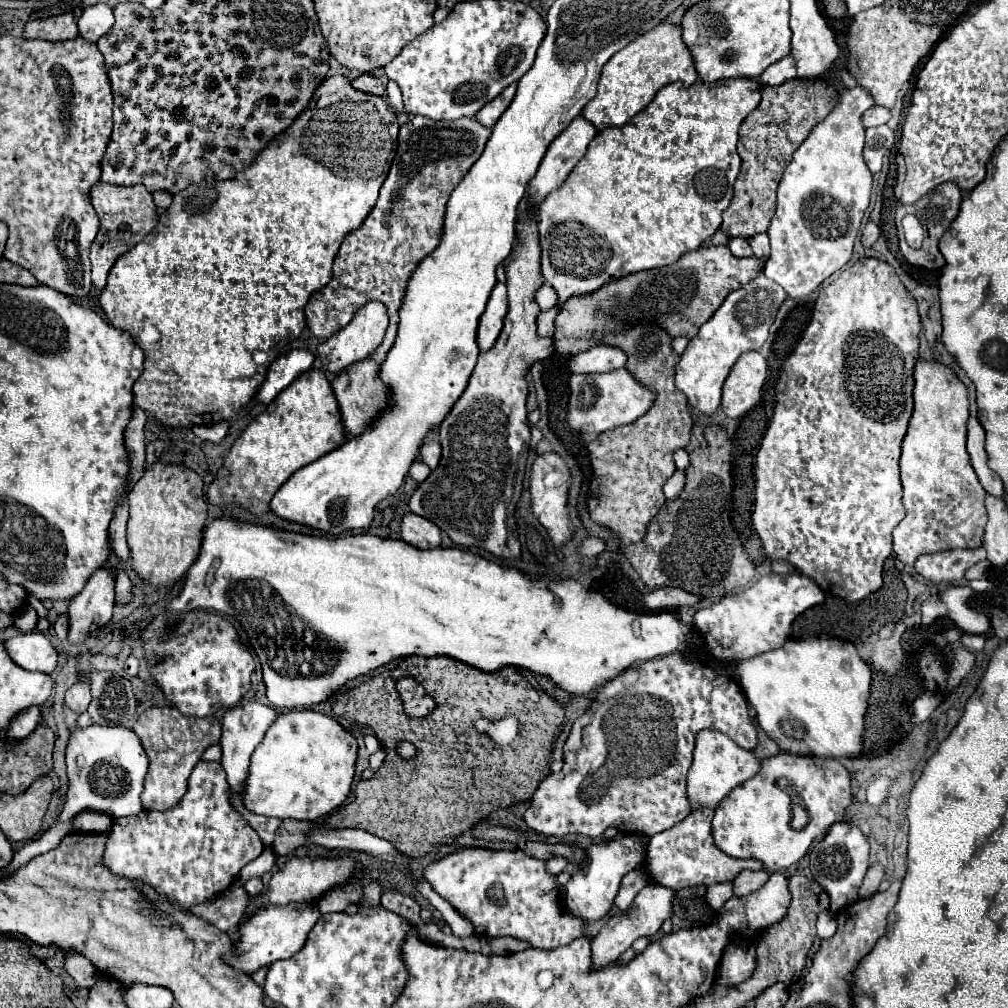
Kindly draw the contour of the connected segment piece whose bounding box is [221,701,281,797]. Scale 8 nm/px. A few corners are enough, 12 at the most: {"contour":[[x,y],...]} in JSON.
{"contour":[[257,701],[223,717],[221,765],[237,797],[255,747],[281,713]]}

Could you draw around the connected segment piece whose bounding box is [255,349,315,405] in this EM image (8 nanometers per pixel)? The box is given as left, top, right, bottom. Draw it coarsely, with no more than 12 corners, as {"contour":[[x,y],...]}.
{"contour":[[291,349],[269,365],[255,399],[269,405],[311,369],[313,353]]}

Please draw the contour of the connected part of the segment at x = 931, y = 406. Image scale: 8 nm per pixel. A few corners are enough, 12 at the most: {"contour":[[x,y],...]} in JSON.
{"contour":[[919,357],[895,559],[983,545],[967,387]]}

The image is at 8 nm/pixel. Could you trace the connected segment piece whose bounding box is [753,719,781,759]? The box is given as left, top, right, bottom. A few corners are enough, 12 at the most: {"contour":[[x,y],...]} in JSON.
{"contour":[[759,729],[759,741],[753,753],[759,759],[775,757],[781,749]]}

